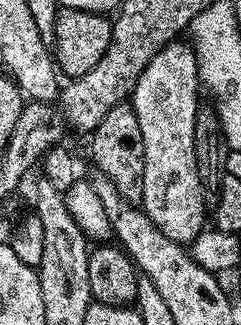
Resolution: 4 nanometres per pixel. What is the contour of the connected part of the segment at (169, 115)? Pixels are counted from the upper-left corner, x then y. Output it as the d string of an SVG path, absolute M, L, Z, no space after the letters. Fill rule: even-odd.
M169 42L154 54L154 58L142 70L132 92L130 103L142 126L142 146L144 147L144 173L142 174L142 198L140 204L144 213L154 222L154 226L175 244L191 245L201 231L206 228L204 222L204 200L206 193L198 178L195 165L194 130L198 107L196 95L202 92L200 71L196 65L196 53L187 43Z

